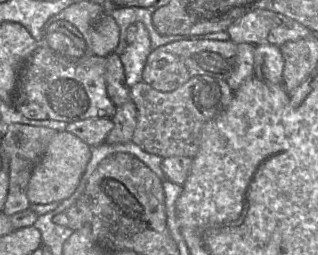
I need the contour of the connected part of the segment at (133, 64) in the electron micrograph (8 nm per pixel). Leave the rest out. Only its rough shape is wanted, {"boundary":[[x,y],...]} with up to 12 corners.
{"boundary":[[142,22],[135,23],[135,40],[120,59],[126,83],[142,82],[151,41]]}

